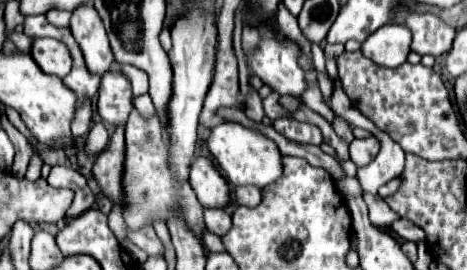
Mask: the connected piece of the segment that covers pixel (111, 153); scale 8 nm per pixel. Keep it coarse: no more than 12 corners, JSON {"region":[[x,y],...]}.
{"region":[[123,128],[97,156],[93,174],[101,192],[119,204]]}

